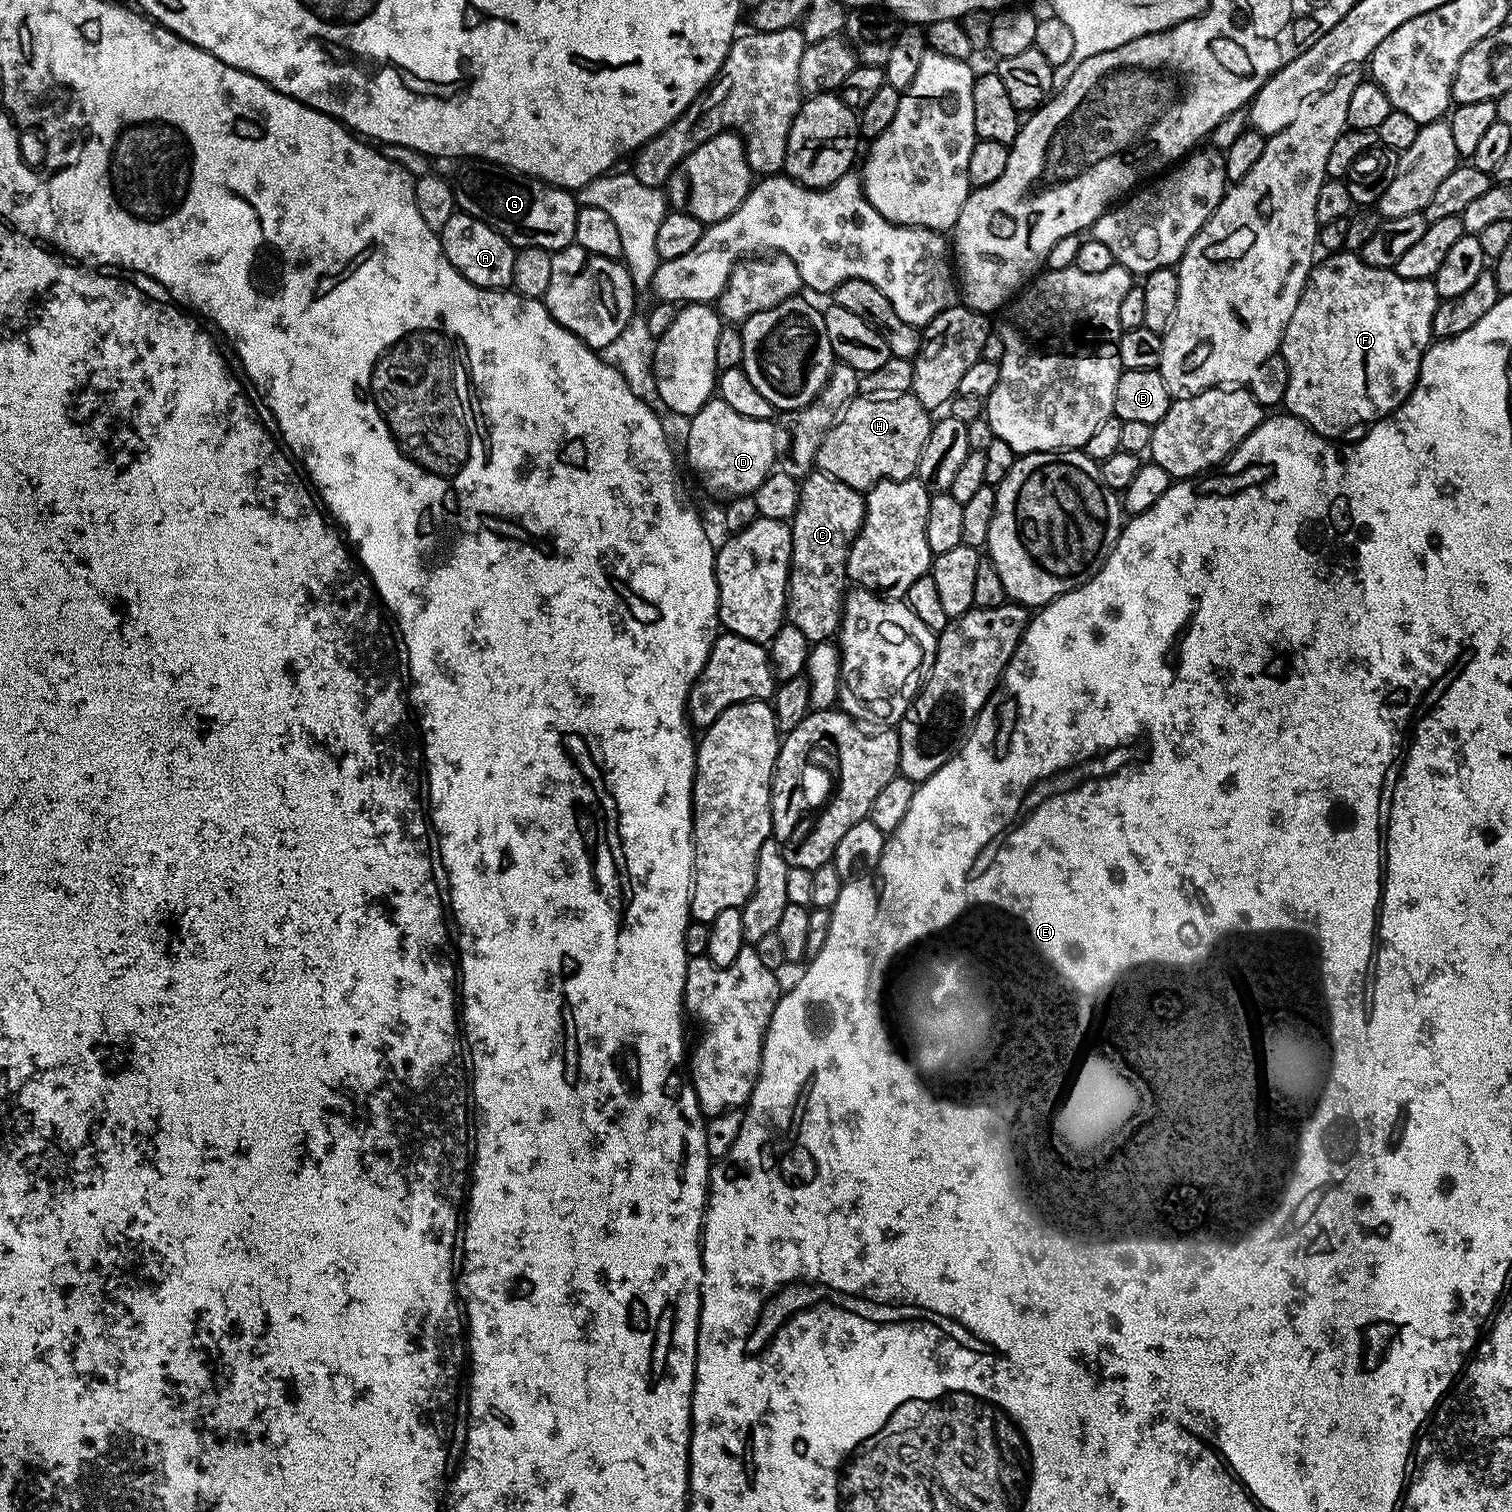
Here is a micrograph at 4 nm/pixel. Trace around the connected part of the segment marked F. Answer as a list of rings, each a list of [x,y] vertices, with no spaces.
[[[1347,250],[1342,252],[1333,252],[1331,254],[1325,255],[1323,257],[1325,260],[1321,262],[1313,263],[1312,272],[1308,276],[1308,280],[1304,283],[1304,289],[1302,290],[1302,294],[1298,298],[1298,306],[1294,306],[1294,314],[1290,314],[1290,322],[1286,326],[1286,330],[1284,331],[1284,337],[1282,338],[1282,342],[1280,343],[1279,355],[1283,356],[1284,361],[1286,362],[1286,366],[1290,370],[1290,382],[1286,386],[1286,394],[1284,395],[1284,403],[1283,407],[1287,409],[1289,413],[1293,416],[1297,416],[1302,423],[1309,424],[1310,427],[1319,434],[1319,436],[1326,436],[1329,438],[1340,438],[1336,436],[1340,436],[1343,434],[1347,428],[1356,428],[1359,424],[1364,424],[1363,426],[1371,426],[1376,423],[1376,421],[1381,420],[1383,416],[1388,416],[1395,410],[1397,406],[1399,406],[1402,401],[1407,398],[1412,392],[1412,387],[1416,384],[1416,379],[1418,378],[1418,374],[1420,373],[1420,363],[1422,362],[1422,358],[1426,354],[1426,350],[1428,349],[1428,345],[1433,343],[1434,337],[1432,334],[1432,323],[1434,322],[1434,310],[1438,307],[1441,302],[1439,294],[1436,292],[1436,287],[1434,286],[1434,282],[1432,279],[1430,280],[1407,280],[1406,278],[1402,278],[1399,276],[1393,269],[1391,268],[1375,268],[1374,266],[1366,266],[1366,262],[1361,260],[1359,255],[1354,252],[1349,252]]]

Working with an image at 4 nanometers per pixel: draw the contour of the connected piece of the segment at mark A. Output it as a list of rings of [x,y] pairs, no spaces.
[[[458,210],[452,215],[450,222],[446,222],[446,226],[439,228],[438,235],[446,258],[450,258],[462,278],[479,288],[504,290],[511,285],[517,249],[486,221]]]

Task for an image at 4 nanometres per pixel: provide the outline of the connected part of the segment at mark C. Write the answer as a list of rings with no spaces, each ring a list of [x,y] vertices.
[[[814,470],[809,476],[804,477],[804,479],[800,481],[798,510],[793,514],[790,523],[792,526],[792,565],[788,568],[787,623],[798,626],[798,630],[802,630],[802,634],[806,634],[806,638],[810,642],[815,642],[817,640],[832,640],[842,628],[842,613],[846,608],[846,600],[844,604],[844,584],[847,585],[849,583],[848,551],[852,549],[852,543],[856,541],[856,535],[860,533],[860,527],[864,525],[864,496],[858,490],[846,486],[846,482],[838,482],[838,478],[834,478],[825,472]]]

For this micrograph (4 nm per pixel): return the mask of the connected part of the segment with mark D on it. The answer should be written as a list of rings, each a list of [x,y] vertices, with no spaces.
[[[713,398],[705,402],[687,421],[688,464],[700,484],[712,496],[751,496],[766,482],[777,463],[774,444],[775,423],[772,420],[742,418],[738,410]]]

